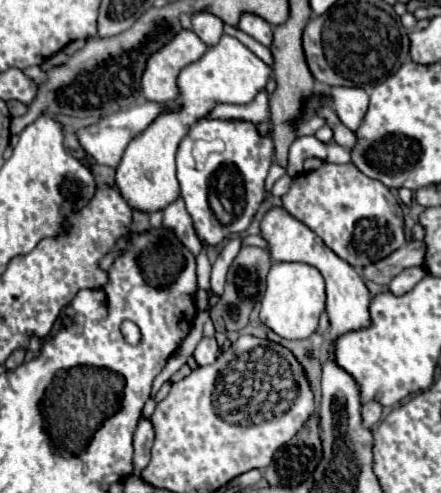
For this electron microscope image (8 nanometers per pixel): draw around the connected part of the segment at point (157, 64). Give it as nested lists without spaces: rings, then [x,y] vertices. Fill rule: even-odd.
[[[182,29],[170,43],[162,45],[146,61],[146,71],[142,73],[142,93],[148,101],[170,103],[178,97],[176,77],[180,69],[198,61],[206,53],[206,45],[198,39],[194,31]]]

